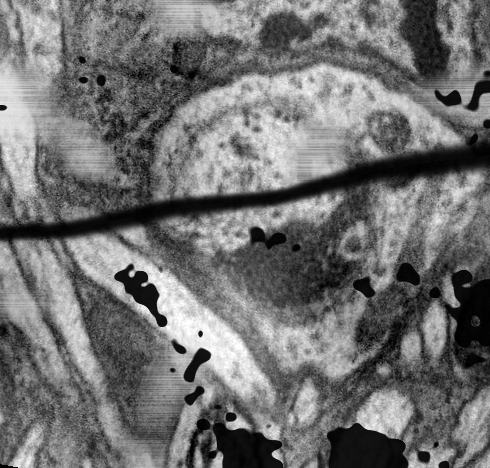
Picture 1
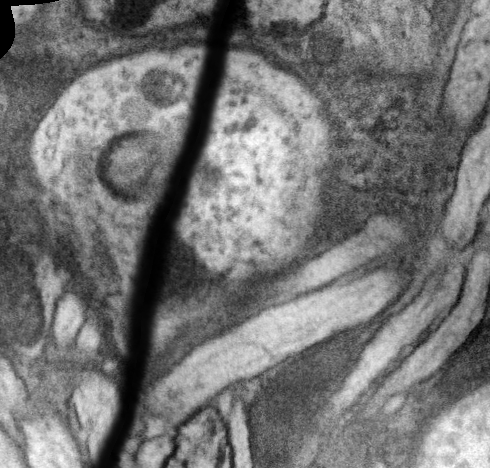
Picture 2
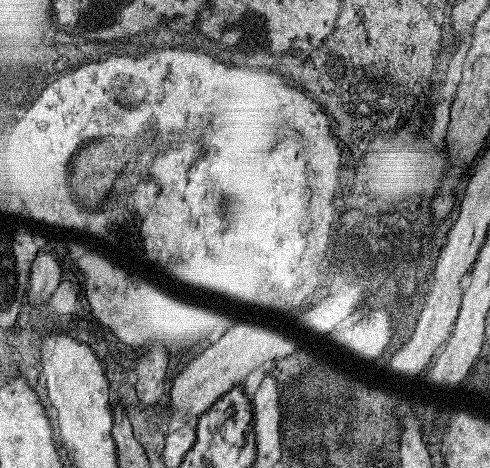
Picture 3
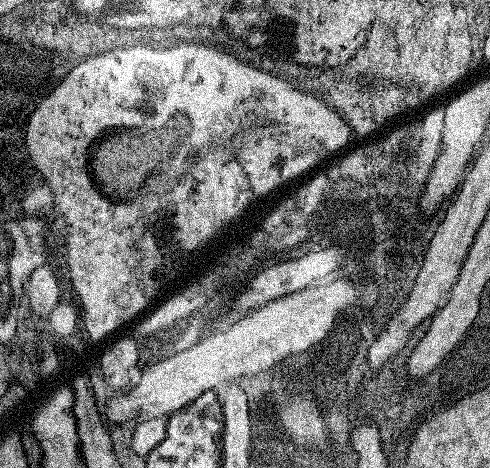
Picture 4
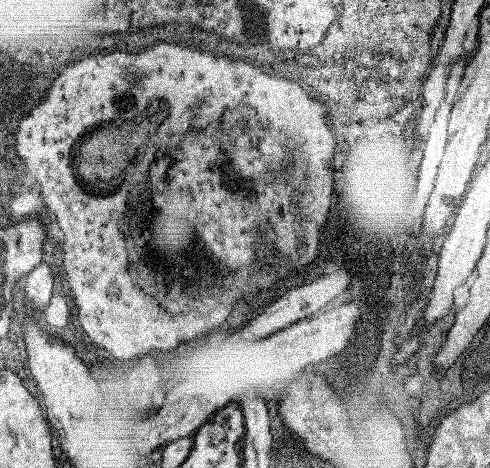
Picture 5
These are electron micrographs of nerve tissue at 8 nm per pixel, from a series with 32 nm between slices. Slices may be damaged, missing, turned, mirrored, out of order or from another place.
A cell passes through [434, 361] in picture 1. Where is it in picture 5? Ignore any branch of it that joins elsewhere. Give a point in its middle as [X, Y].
[40, 286]

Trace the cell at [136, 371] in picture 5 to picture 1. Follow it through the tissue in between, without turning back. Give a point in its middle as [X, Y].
[305, 408]

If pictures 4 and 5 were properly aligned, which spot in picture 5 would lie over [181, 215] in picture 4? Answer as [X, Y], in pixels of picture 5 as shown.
[159, 194]

